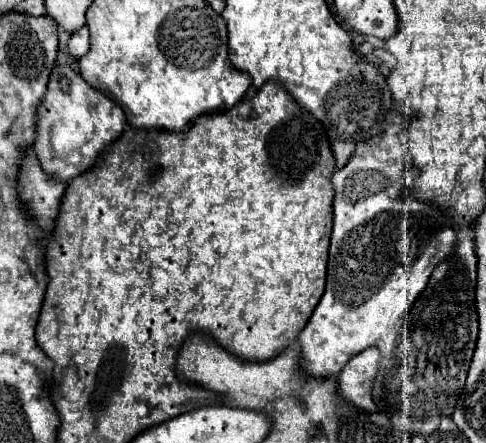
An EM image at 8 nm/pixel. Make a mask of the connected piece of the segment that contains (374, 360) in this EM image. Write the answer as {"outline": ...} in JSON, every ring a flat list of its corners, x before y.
{"outline":[[367,348,365,352,355,354,337,376,341,396,361,410,367,412,377,410,375,402,371,400,371,384,375,380,377,368,379,368,377,348]]}

